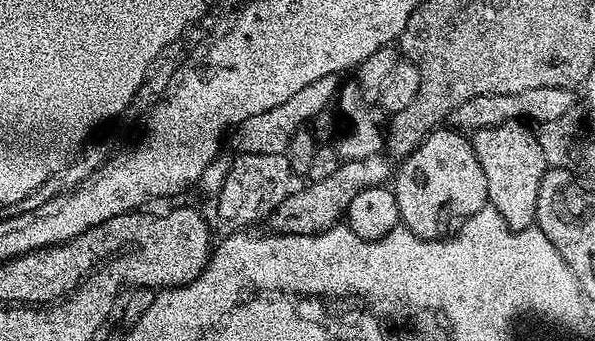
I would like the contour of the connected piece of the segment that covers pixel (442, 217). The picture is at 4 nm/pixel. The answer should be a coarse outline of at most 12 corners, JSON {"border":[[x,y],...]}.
{"border":[[434,130],[398,163],[400,223],[442,238],[488,205],[470,137]]}

